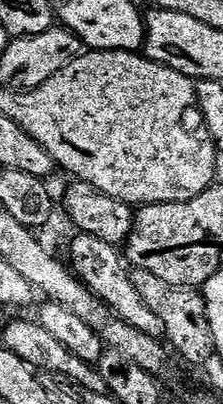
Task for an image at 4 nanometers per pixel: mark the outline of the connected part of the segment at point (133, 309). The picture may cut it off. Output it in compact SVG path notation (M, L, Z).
M78 233L75 238L70 245L70 259L68 258L73 273L124 323L130 324L145 335L159 339L165 338L164 323L160 323L160 319L148 307L148 303L140 299L130 278L131 266L120 252L119 246L104 243L104 239L96 239L96 235L87 233Z

